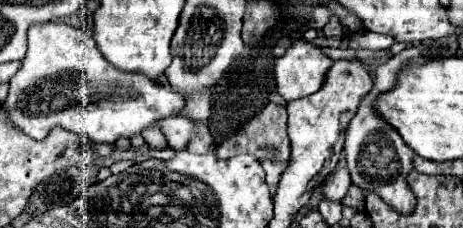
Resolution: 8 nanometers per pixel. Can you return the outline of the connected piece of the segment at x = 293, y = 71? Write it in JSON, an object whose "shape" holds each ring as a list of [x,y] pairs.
{"shape":[[[296,40],[274,64],[278,92],[286,100],[306,98],[324,86],[324,76],[334,60],[306,40]]]}

